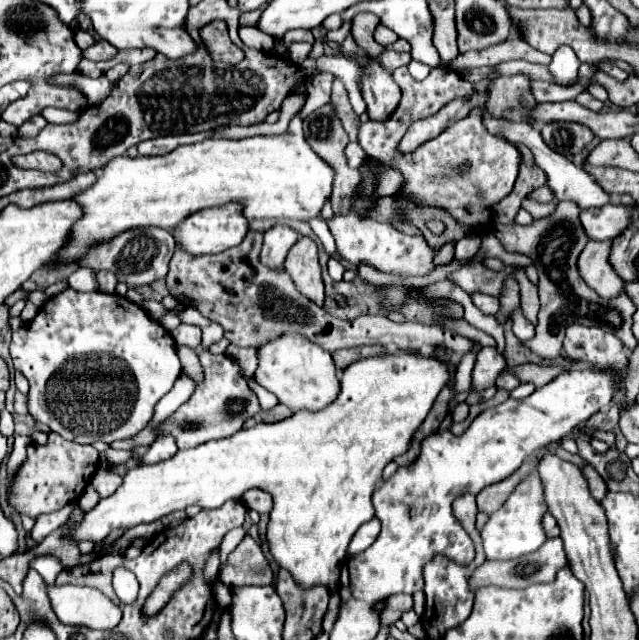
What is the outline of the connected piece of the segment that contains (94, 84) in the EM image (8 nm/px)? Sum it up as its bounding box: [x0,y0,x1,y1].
[52,71,112,105]

